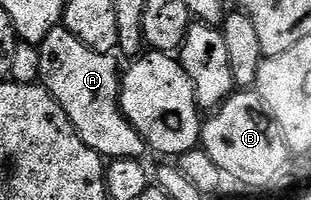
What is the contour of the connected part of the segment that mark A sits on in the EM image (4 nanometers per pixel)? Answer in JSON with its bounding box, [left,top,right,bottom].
[38,26,146,161]

